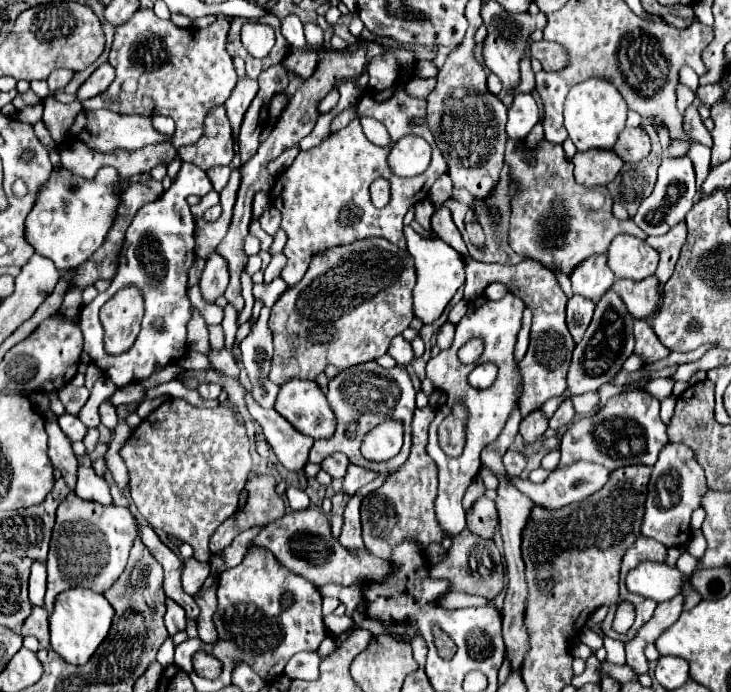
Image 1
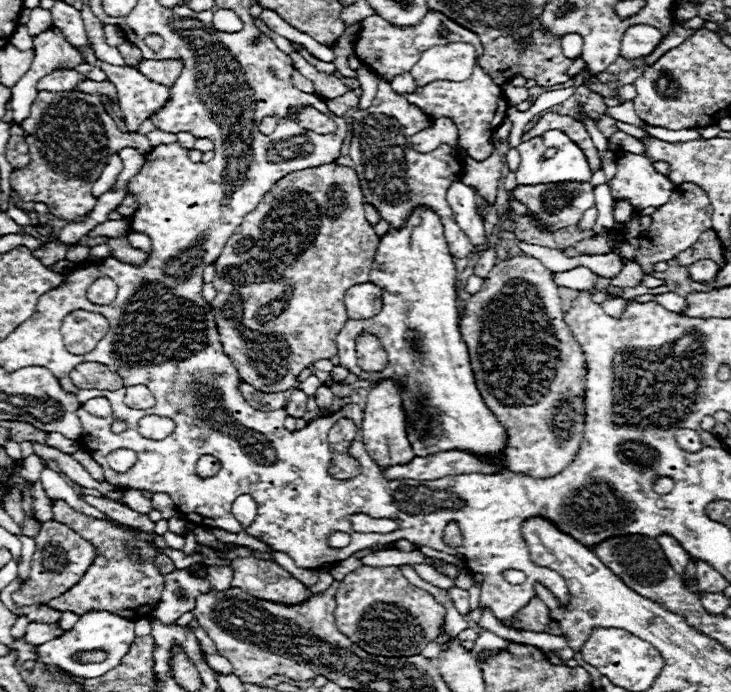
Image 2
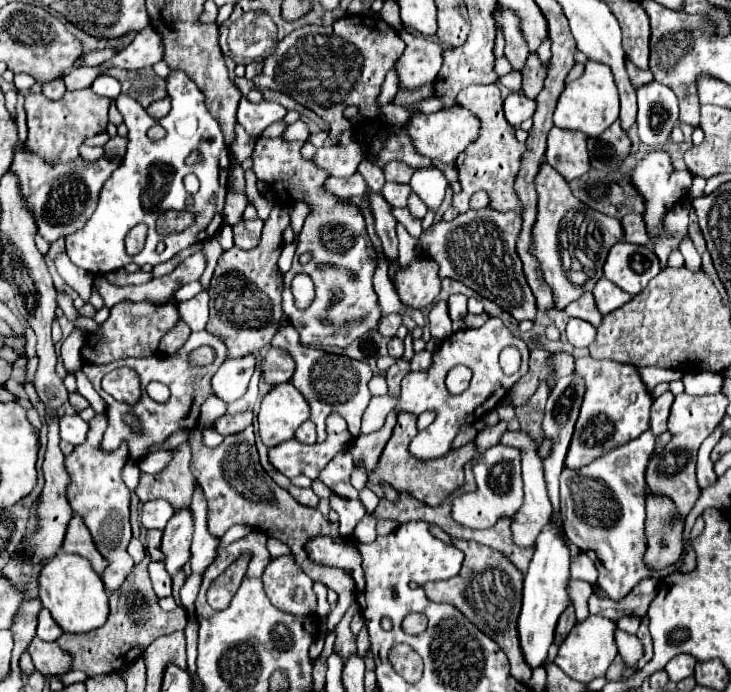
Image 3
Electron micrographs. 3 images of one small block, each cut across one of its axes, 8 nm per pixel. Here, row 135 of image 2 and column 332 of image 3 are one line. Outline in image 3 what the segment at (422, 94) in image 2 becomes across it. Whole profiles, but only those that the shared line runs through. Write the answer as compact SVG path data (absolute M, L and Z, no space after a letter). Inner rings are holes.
M348 450L338 452L328 466L320 472L318 480L322 480L334 494L342 496L342 498L350 498L350 500L358 500L358 492L356 488L350 484L350 474L354 468L354 460L352 454Z

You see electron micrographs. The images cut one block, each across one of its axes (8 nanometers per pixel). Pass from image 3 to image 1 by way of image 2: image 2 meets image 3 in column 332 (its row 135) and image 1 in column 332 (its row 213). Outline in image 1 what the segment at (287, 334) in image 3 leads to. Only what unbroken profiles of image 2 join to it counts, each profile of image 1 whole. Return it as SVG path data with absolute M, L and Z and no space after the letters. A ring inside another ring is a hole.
M370 360L362 366L352 366L350 370L342 370L336 378L330 380L328 390L326 390L328 404L330 404L330 408L338 420L336 432L334 432L334 436L330 436L326 440L314 442L314 446L310 450L310 462L320 464L328 454L344 452L352 464L358 464L366 470L372 470L372 472L376 472L376 476L390 476L392 472L396 472L406 462L406 458L410 454L410 446L412 446L410 424L412 424L412 414L416 410L414 394L416 394L416 390L410 382L410 376L400 366L382 368L374 360ZM384 420L402 420L404 422L404 446L396 458L382 462L382 464L372 464L372 462L362 458L360 442L368 430L372 430L376 424L380 424Z

